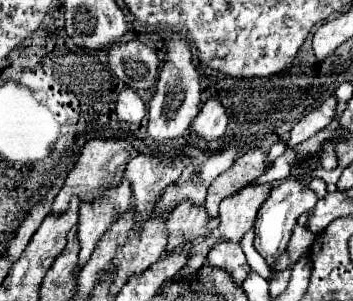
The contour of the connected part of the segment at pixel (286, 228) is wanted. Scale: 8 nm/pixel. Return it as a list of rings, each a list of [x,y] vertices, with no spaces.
[[[312,169],[304,171],[302,175],[298,177],[288,177],[284,181],[280,181],[278,185],[272,187],[268,199],[262,203],[262,207],[258,209],[256,217],[256,225],[254,225],[254,233],[256,233],[256,239],[254,239],[254,247],[256,251],[268,261],[268,265],[272,267],[272,263],[286,251],[286,245],[290,241],[290,237],[293,229],[296,227],[296,219],[304,213],[304,211],[310,211],[314,209],[318,197],[316,193],[306,187],[306,177],[312,173]]]

